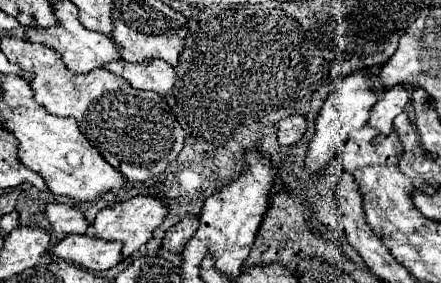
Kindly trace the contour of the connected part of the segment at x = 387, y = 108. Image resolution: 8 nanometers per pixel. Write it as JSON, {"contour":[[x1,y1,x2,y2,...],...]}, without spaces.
{"contour":[[393,86,391,90,383,92,383,96,375,102,373,110,371,110,371,118,369,118,369,126,379,130,379,136,375,136,371,142,373,144,381,144,389,132,391,132,391,124,395,120,397,114,403,112,405,104,409,102,411,94,409,90,401,88,401,86]]}

